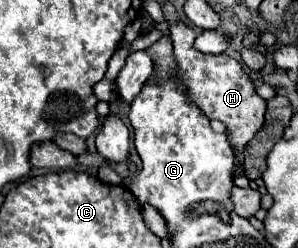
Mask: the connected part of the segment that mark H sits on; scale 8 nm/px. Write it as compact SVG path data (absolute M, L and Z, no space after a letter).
M170 22L168 26L174 44L174 58L178 62L178 76L180 82L188 88L190 98L194 98L194 102L210 120L224 122L230 144L234 148L246 146L264 124L266 100L256 94L254 82L234 58L226 54L200 54L192 48L194 44L192 28L188 28L184 22Z

